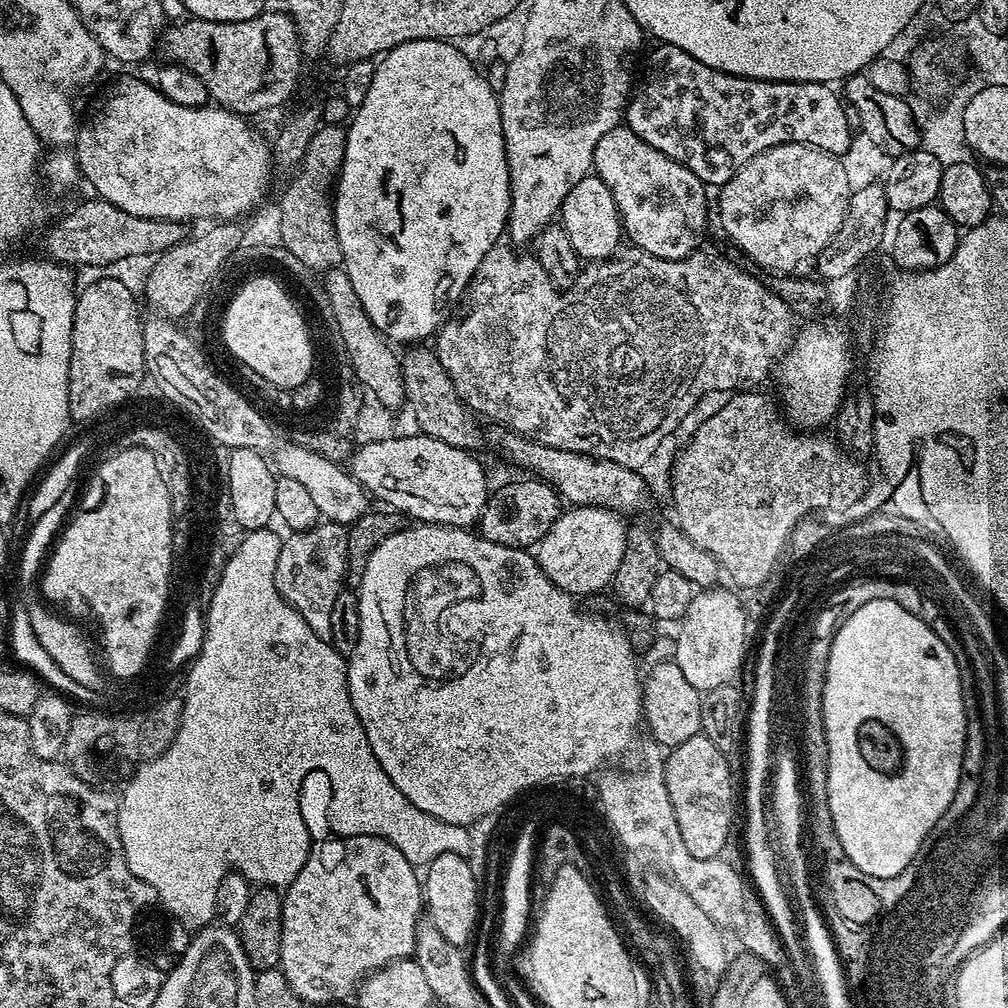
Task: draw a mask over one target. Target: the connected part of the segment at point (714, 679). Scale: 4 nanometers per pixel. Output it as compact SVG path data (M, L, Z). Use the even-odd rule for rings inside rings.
M713 586L707 590L695 593L692 604L684 619L678 624L680 633L675 633L676 655L674 663L686 674L686 682L694 686L701 694L714 690L723 684L733 683L744 664L744 639L748 636L748 616L740 605L740 600L732 592L727 592L721 586Z

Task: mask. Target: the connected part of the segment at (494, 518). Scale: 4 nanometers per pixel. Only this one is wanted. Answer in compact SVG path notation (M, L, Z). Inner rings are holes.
M539 478L520 479L524 480L504 484L489 495L478 521L478 532L495 544L528 550L539 545L542 537L554 526L562 511L562 497L552 485Z

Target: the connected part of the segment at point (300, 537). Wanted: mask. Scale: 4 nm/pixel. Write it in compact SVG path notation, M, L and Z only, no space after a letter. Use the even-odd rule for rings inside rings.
M321 522L308 528L304 532L292 532L283 537L278 554L278 566L274 570L274 582L278 586L278 594L291 608L296 608L298 614L302 614L302 622L310 626L318 634L318 638L331 641L330 618L333 613L334 602L337 601L340 592L345 591L344 578L348 573L347 560L347 536L348 528L342 524Z

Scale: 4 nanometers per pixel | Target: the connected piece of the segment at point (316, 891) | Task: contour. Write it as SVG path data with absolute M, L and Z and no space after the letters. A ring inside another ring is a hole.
M341 836L324 840L315 845L311 854L306 858L306 866L294 878L294 882L289 884L282 896L284 909L282 910L282 950L280 951L279 969L284 973L286 982L294 990L294 994L300 996L301 1001L312 1004L332 1004L335 1000L344 1000L348 995L355 993L359 989L362 981L371 976L372 973L384 968L388 964L393 964L396 960L409 959L416 951L416 930L421 923L422 917L422 880L417 869L388 840L380 836Z

